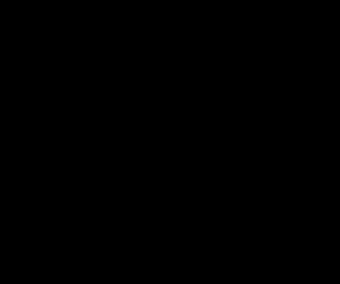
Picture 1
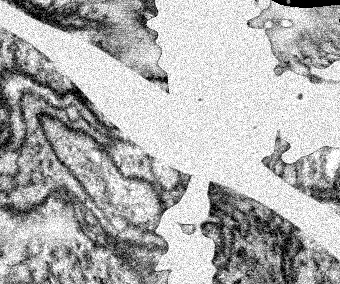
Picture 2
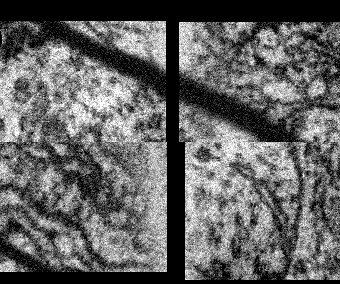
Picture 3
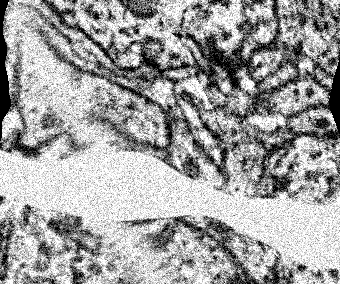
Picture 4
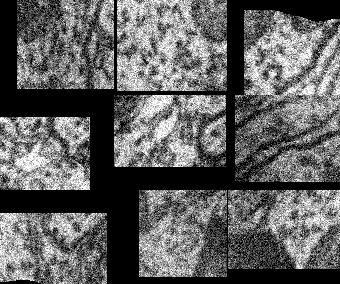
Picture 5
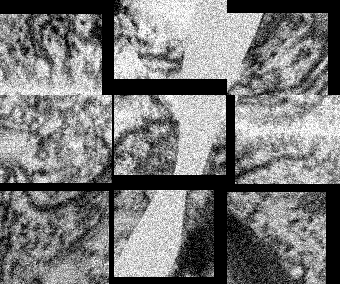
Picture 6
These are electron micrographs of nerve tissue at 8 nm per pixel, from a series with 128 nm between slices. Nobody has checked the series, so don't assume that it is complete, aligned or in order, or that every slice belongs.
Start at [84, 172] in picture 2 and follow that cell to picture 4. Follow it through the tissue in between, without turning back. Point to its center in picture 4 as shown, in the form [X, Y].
[145, 120]

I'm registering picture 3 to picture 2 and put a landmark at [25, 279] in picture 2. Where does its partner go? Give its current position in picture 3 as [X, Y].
[51, 141]

